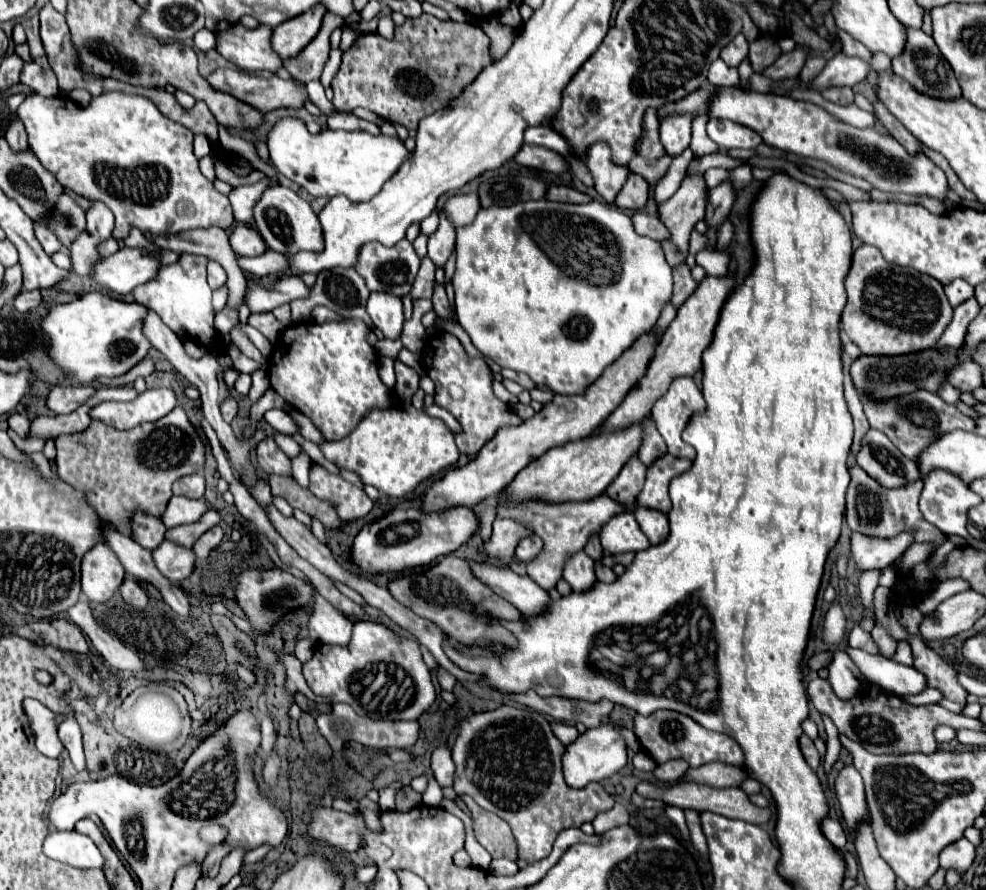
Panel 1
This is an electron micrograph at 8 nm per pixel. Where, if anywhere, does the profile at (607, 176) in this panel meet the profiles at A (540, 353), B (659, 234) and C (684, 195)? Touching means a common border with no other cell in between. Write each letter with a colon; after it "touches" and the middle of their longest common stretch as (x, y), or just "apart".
A: touches (606, 201)
B: apart
C: apart

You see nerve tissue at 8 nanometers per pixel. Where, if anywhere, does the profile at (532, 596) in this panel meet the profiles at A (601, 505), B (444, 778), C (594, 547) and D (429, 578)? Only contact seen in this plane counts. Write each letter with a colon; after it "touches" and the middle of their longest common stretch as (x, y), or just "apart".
A: touches (536, 583)
B: apart
C: apart
D: touches (496, 592)

